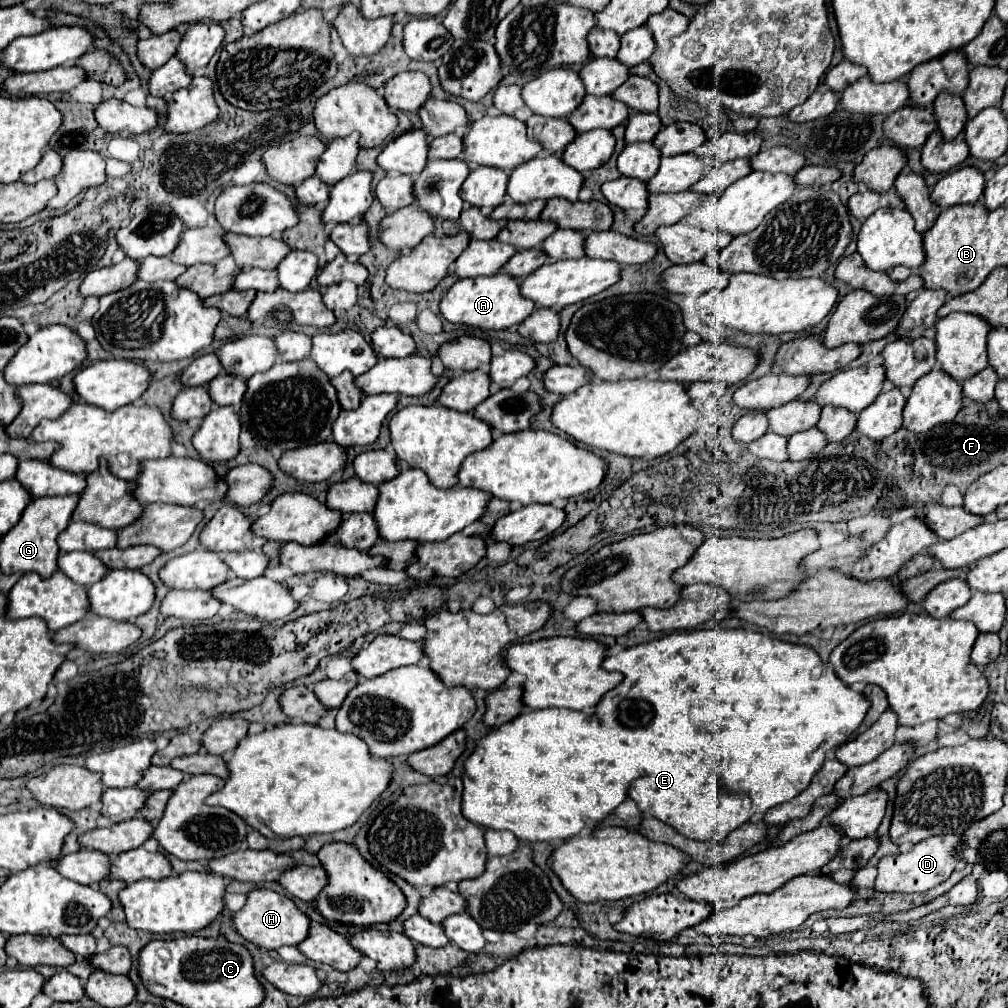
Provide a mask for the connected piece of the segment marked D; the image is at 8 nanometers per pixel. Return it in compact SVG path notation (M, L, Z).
M940 834L918 842L910 852L902 852L898 856L886 856L878 862L878 876L874 888L880 892L926 892L950 878L952 870L962 860L958 852L962 844L964 844L962 836Z

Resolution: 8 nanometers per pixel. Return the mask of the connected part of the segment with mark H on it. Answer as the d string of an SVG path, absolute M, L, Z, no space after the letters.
M256 888L248 894L246 906L234 914L234 924L236 924L236 930L246 940L266 950L278 950L284 944L298 946L302 940L308 938L308 932L310 932L310 918L294 904L294 900L268 888Z

